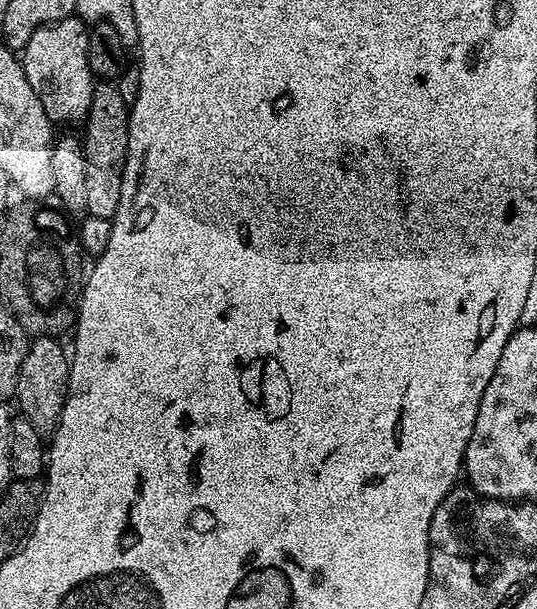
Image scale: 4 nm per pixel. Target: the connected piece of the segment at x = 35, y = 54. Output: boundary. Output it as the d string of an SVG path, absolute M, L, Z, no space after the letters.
M79 18L59 20L53 24L43 24L22 49L26 82L30 82L34 94L38 94L38 102L42 102L42 110L46 110L53 125L79 125L87 121L94 87L88 61L88 34L85 21Z

